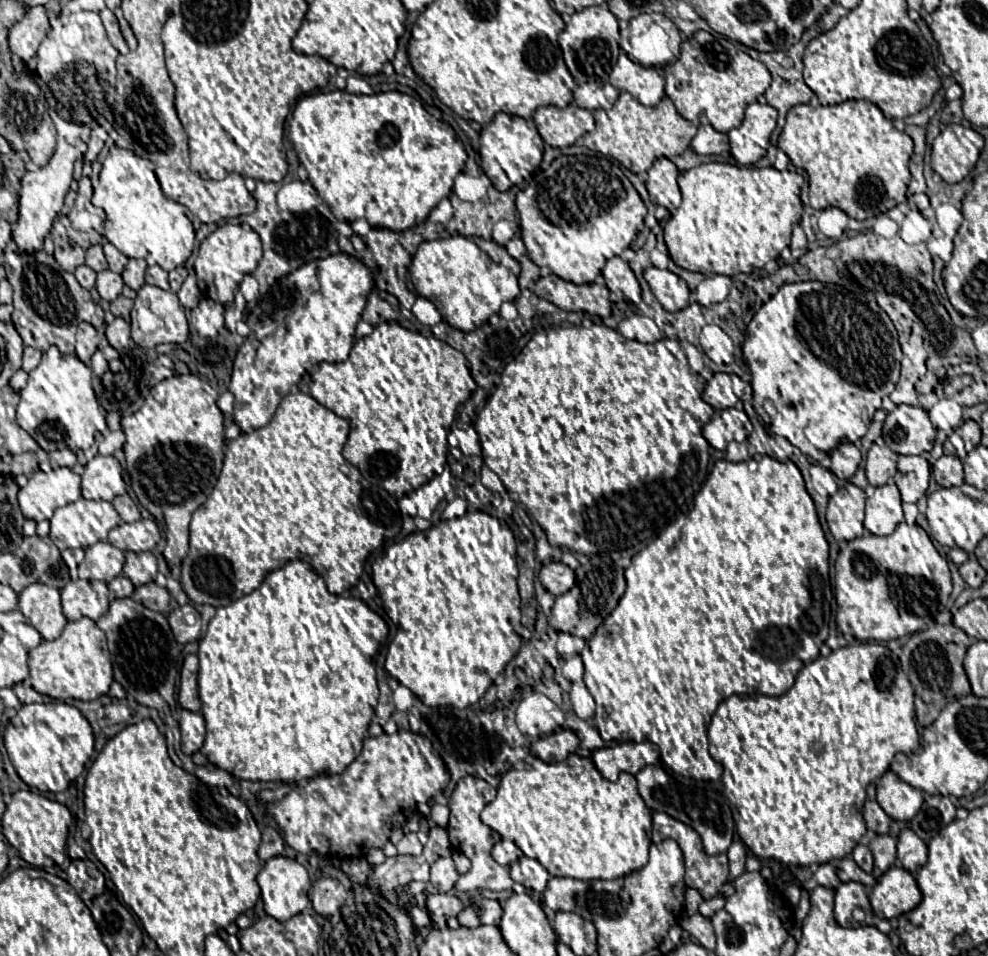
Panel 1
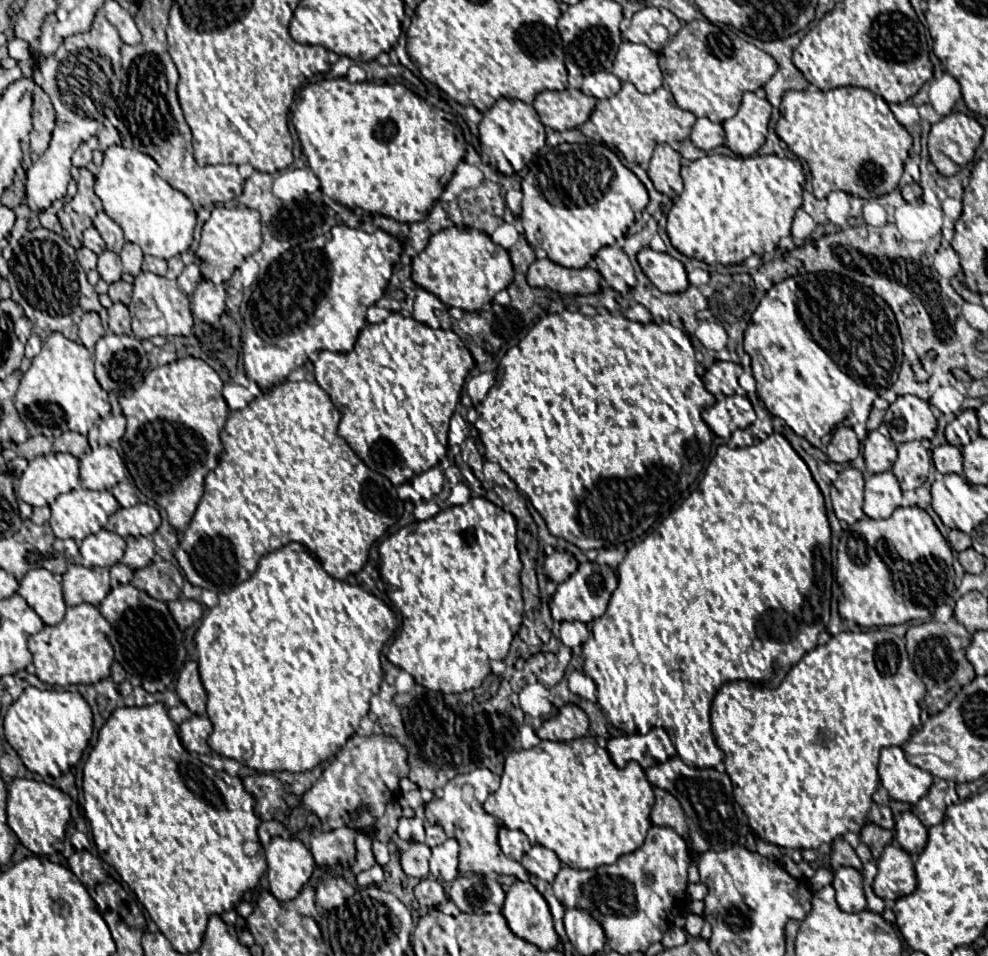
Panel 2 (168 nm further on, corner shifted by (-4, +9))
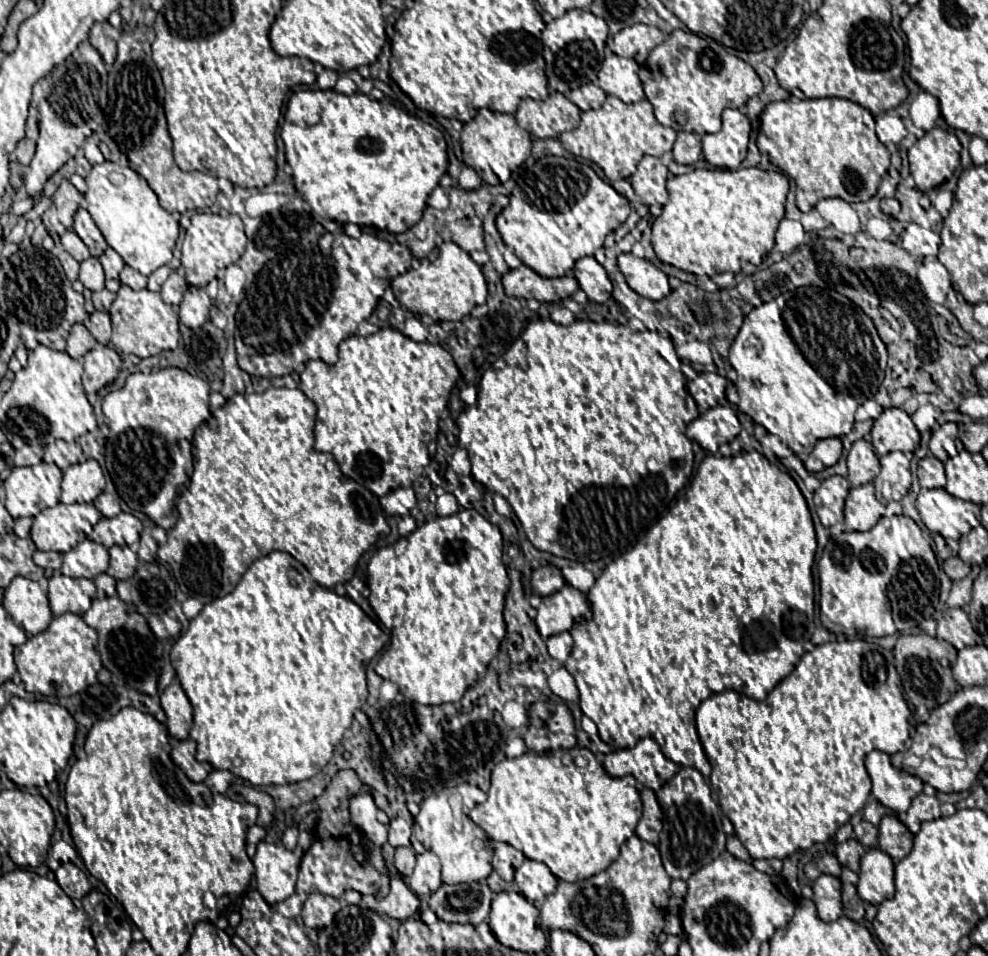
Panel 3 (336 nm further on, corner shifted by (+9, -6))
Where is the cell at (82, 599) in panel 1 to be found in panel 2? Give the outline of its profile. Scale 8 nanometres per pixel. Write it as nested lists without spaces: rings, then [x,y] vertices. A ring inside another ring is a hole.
[[[71,564],[63,574],[63,596],[67,606],[83,602],[99,606],[109,592],[109,576],[105,570],[107,568],[85,568]]]

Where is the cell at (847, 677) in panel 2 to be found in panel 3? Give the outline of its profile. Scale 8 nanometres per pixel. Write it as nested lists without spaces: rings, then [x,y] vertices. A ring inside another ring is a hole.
[[[856,639],[856,641],[844,641],[844,643],[824,643],[824,645],[818,645],[810,653],[804,653],[804,657],[794,667],[794,671],[786,679],[782,679],[764,701],[754,701],[730,689],[722,693],[712,693],[696,711],[696,729],[702,741],[704,753],[712,765],[712,775],[710,775],[712,791],[718,797],[724,815],[732,821],[742,845],[748,849],[748,853],[754,859],[786,859],[786,857],[792,857],[796,851],[810,849],[814,843],[826,843],[828,839],[832,839],[838,827],[842,827],[854,813],[858,813],[866,805],[872,785],[864,767],[864,757],[874,749],[884,751],[888,755],[906,753],[912,743],[910,741],[910,715],[912,711],[904,697],[904,689],[894,667],[892,651],[886,651],[884,647],[874,645],[874,643],[866,643],[864,639]]]

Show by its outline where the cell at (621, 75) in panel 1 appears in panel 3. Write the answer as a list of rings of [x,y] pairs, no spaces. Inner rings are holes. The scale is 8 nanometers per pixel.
[[[610,55],[604,59],[598,73],[598,85],[624,103],[636,103],[644,99],[644,89],[638,77],[640,65],[634,59]]]

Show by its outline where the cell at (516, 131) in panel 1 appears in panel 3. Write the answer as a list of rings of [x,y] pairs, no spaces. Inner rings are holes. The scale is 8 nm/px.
[[[482,109],[472,119],[472,123],[464,123],[464,131],[461,133],[463,162],[472,167],[482,180],[489,185],[497,185],[500,181],[506,183],[510,179],[512,171],[518,169],[530,157],[530,147],[532,147],[530,133],[524,131],[522,127],[518,127],[514,115]]]

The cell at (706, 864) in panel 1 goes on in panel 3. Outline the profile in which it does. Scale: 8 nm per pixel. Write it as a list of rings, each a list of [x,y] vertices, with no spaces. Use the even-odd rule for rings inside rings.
[[[642,789],[640,791],[640,797],[642,797],[642,805],[644,805],[644,811],[642,811],[642,819],[638,821],[638,827],[636,827],[636,835],[648,843],[654,843],[658,845],[658,839],[660,839],[660,829],[662,829],[662,807],[658,805],[656,801],[656,795],[652,789]]]

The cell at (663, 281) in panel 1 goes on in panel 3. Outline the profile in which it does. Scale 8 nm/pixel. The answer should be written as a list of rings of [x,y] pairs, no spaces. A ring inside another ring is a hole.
[[[624,253],[618,257],[618,269],[626,277],[626,283],[638,295],[650,301],[660,301],[672,293],[666,273],[662,273],[646,259],[638,259],[632,253]]]

